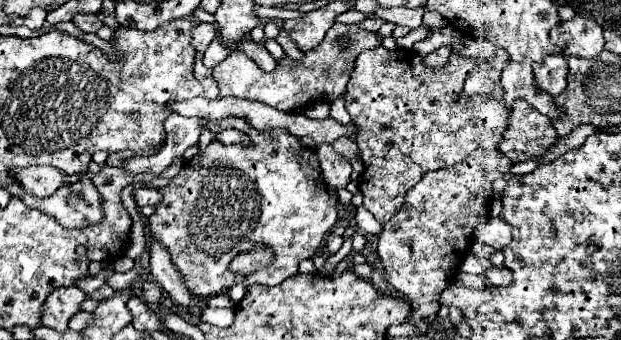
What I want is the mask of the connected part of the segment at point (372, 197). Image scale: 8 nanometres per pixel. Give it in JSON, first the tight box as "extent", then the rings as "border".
{"extent":[345,48,509,224],"border":[[[385,48],[365,50],[365,52],[361,52],[361,54],[357,56],[357,60],[355,60],[355,70],[353,70],[353,74],[351,74],[349,82],[347,82],[345,108],[347,108],[347,112],[351,114],[355,126],[359,128],[355,140],[357,140],[359,152],[361,152],[361,160],[363,160],[363,164],[365,164],[365,170],[363,170],[363,174],[361,174],[361,178],[359,178],[359,190],[361,190],[363,196],[365,196],[363,204],[367,206],[367,210],[369,210],[381,224],[389,222],[389,218],[397,212],[397,208],[401,208],[403,198],[405,198],[405,192],[407,192],[409,188],[413,188],[413,186],[423,178],[425,172],[429,172],[429,170],[437,170],[437,168],[453,166],[453,164],[465,160],[465,158],[467,158],[471,152],[475,152],[477,148],[483,148],[483,150],[495,150],[497,144],[499,144],[499,140],[503,138],[503,130],[507,128],[509,108],[505,108],[505,104],[501,104],[501,100],[483,98],[483,96],[465,96],[465,98],[463,98],[463,94],[461,94],[461,88],[463,88],[463,82],[465,82],[465,78],[467,78],[467,72],[473,70],[477,64],[485,62],[483,58],[463,58],[463,56],[459,56],[459,54],[451,54],[451,56],[449,56],[449,62],[447,62],[443,68],[437,68],[437,70],[427,68],[421,60],[423,60],[423,58],[417,56],[417,54],[411,52],[411,50],[401,50],[401,52],[399,52],[399,50],[389,52],[389,50],[385,50]]]}

